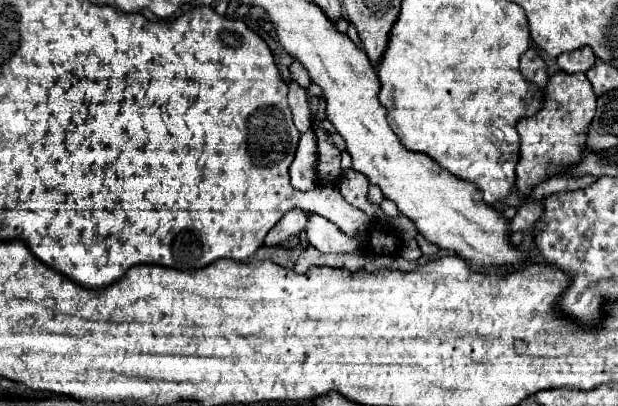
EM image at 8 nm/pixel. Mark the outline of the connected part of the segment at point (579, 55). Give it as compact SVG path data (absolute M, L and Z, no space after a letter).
M576 48L572 52L560 54L556 62L564 72L586 72L596 62L596 56L592 48Z

